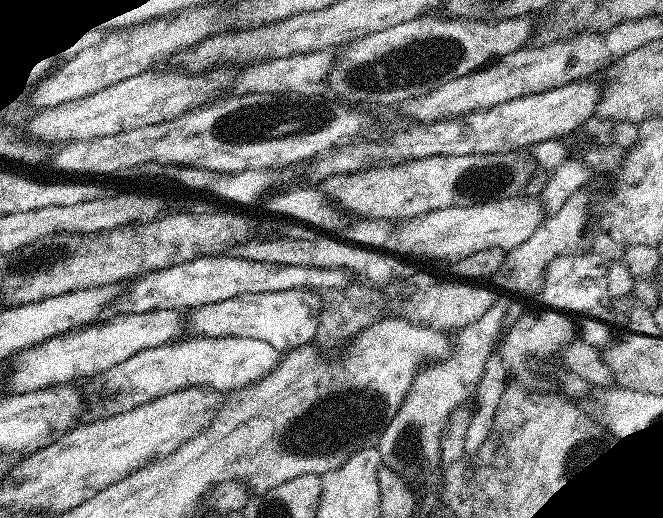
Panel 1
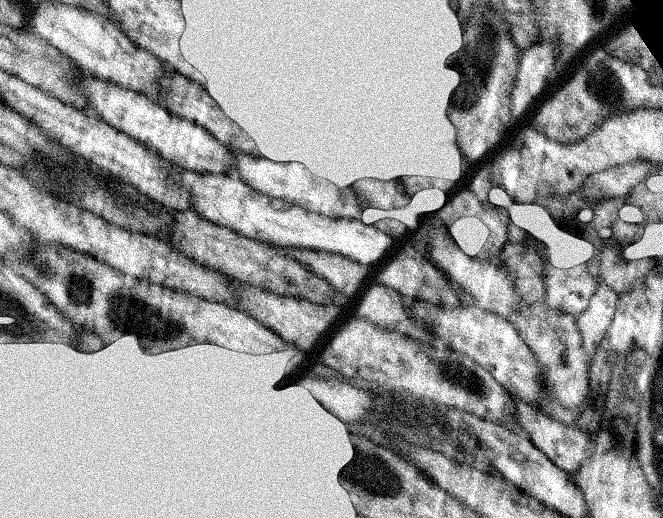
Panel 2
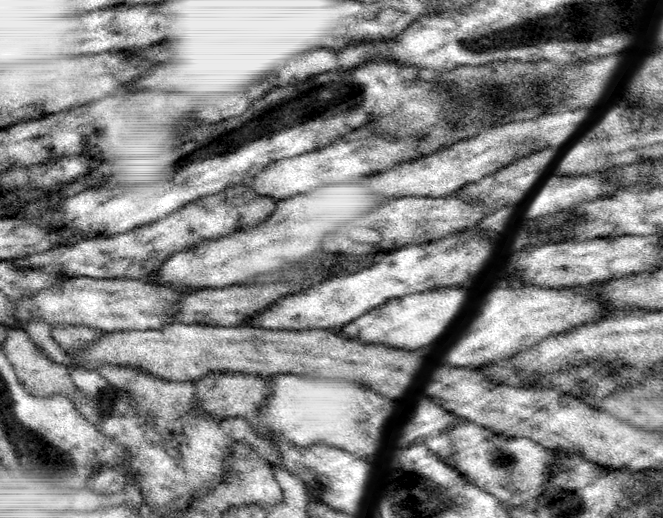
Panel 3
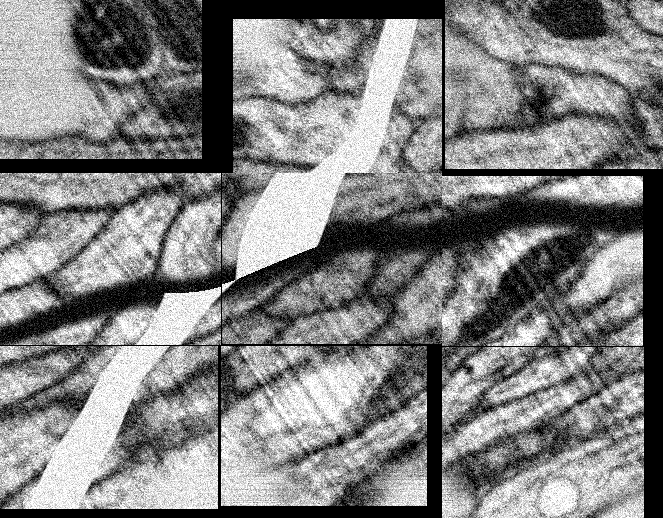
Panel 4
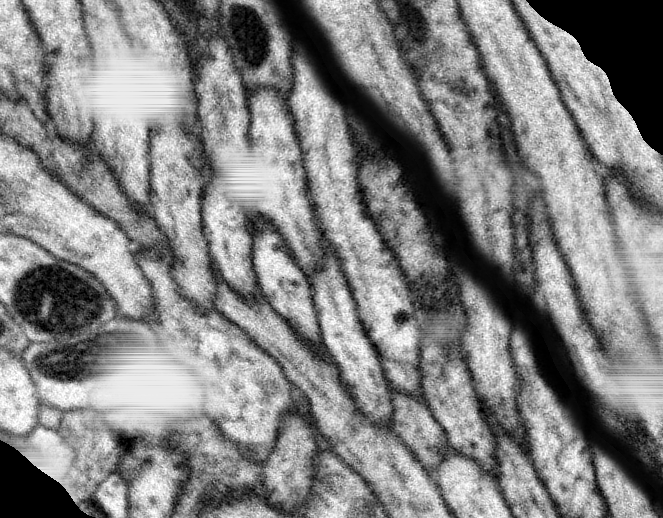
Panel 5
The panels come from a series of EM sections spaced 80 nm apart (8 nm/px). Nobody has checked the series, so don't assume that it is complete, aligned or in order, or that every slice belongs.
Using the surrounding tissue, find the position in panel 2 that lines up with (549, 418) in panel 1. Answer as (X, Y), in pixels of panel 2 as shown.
(561, 121)

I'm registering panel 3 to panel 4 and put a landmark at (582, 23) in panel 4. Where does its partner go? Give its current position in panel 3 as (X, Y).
(42, 449)

